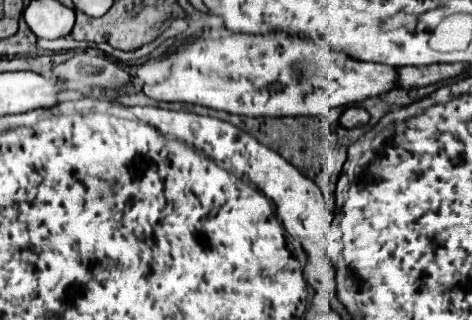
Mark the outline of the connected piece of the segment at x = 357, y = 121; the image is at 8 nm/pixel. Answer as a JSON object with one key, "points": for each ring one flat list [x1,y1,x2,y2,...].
{"points":[[350,107,340,117,340,125,346,129,354,129,354,127,360,127,366,123,368,123,368,111,362,107]]}

